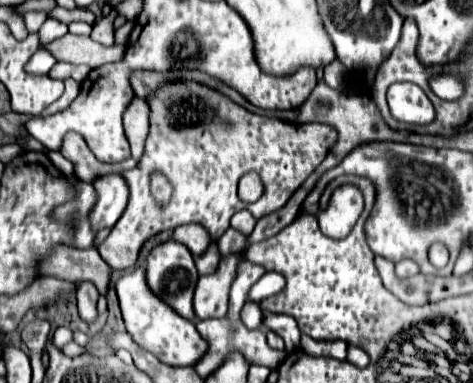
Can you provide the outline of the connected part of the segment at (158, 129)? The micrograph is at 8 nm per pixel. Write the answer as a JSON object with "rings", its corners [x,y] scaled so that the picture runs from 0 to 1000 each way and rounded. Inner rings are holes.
{"rings":[[[381,206],[381,211],[351,211],[330,238],[321,238],[309,253],[309,269],[317,279],[317,347],[309,363],[304,405],[292,420],[292,436],[279,446],[262,446],[258,462],[271,478],[275,520],[262,561],[249,572],[249,582],[237,593],[233,614],[220,624],[220,634],[207,645],[211,671],[237,697],[237,702],[271,702],[288,687],[292,655],[300,634],[347,598],[368,598],[385,582],[423,582],[440,608],[444,624],[465,619],[486,582],[486,567],[529,540],[529,556],[541,572],[554,572],[588,546],[596,546],[609,520],[626,504],[630,488],[660,457],[660,446],[689,415],[693,389],[710,373],[710,337],[685,321],[609,321],[579,305],[554,305],[541,295],[520,290],[516,279],[486,264],[478,248],[469,248],[461,232],[440,227],[431,217],[406,211],[406,206]],[[541,446],[562,499],[537,535],[516,535],[503,520],[503,473],[516,452]],[[342,452],[355,478],[364,483],[364,514],[355,535],[338,535],[321,504],[317,504],[317,457]]]}

